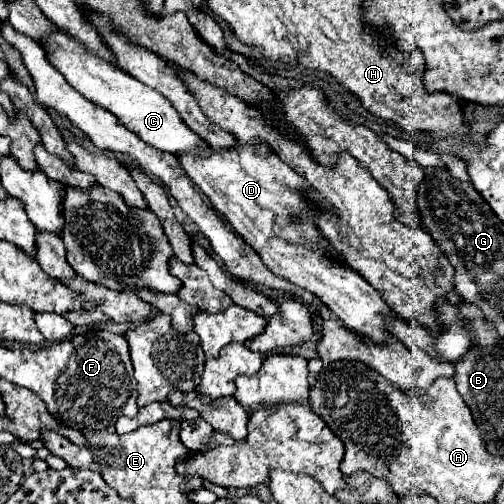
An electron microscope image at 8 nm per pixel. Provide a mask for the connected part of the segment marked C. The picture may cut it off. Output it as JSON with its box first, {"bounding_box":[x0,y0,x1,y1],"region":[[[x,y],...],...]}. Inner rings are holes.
{"bounding_box":[44,30,212,156],"region":[[[58,30],[44,40],[44,46],[50,54],[48,58],[52,66],[64,74],[70,86],[74,86],[90,102],[112,112],[124,128],[134,132],[148,146],[174,156],[182,156],[182,154],[210,156],[212,154],[212,148],[208,146],[208,142],[202,140],[198,134],[194,134],[182,122],[176,108],[170,106],[170,102],[158,90],[146,88],[146,84],[138,84],[134,76],[126,72],[118,72],[118,68],[110,68],[110,64],[102,64],[102,60],[94,60],[94,56],[86,56],[86,52],[82,52],[82,48],[74,48],[70,40],[62,40],[62,36],[58,36]]]}

